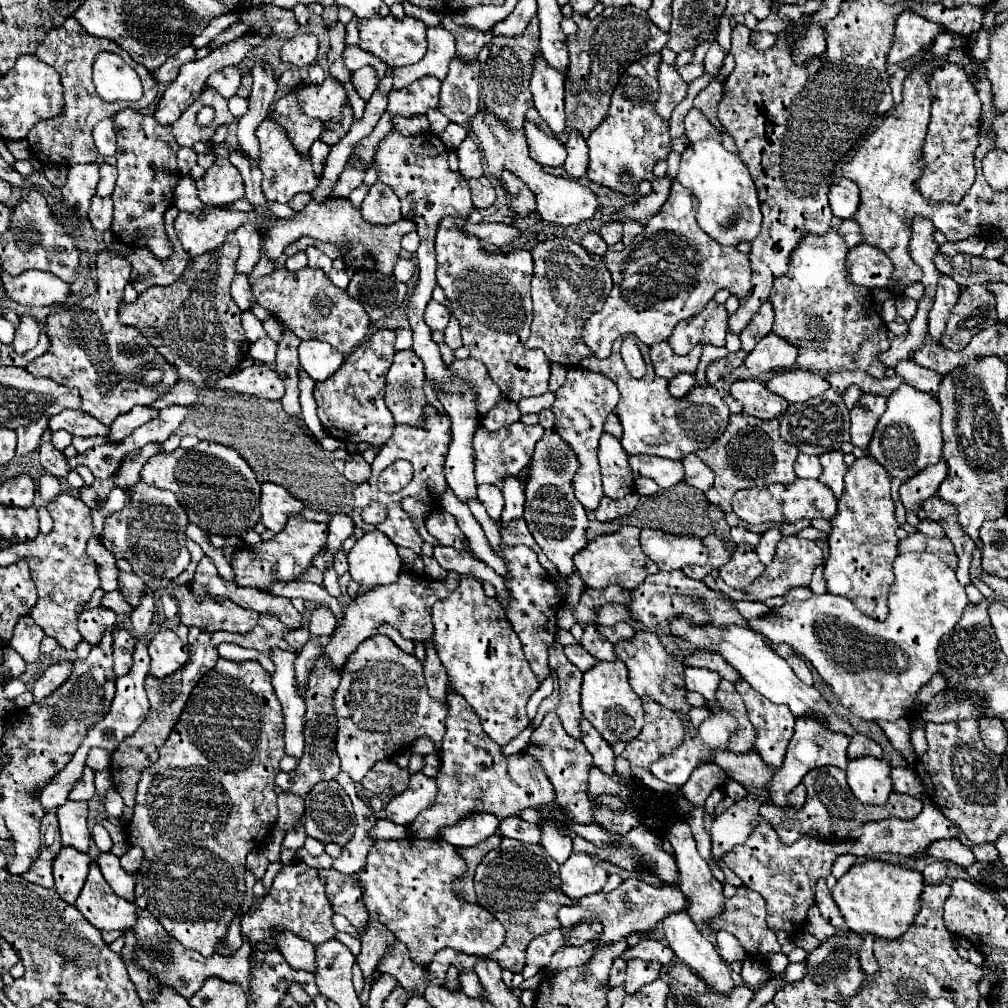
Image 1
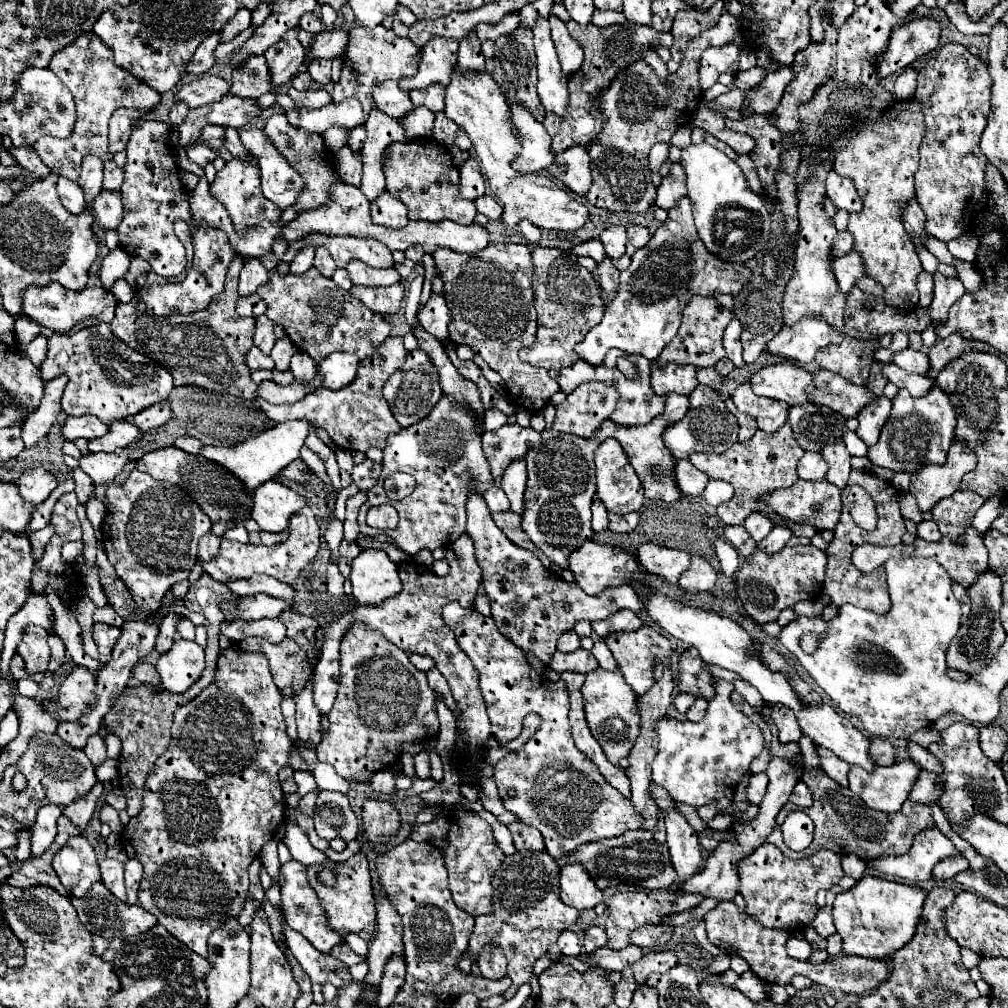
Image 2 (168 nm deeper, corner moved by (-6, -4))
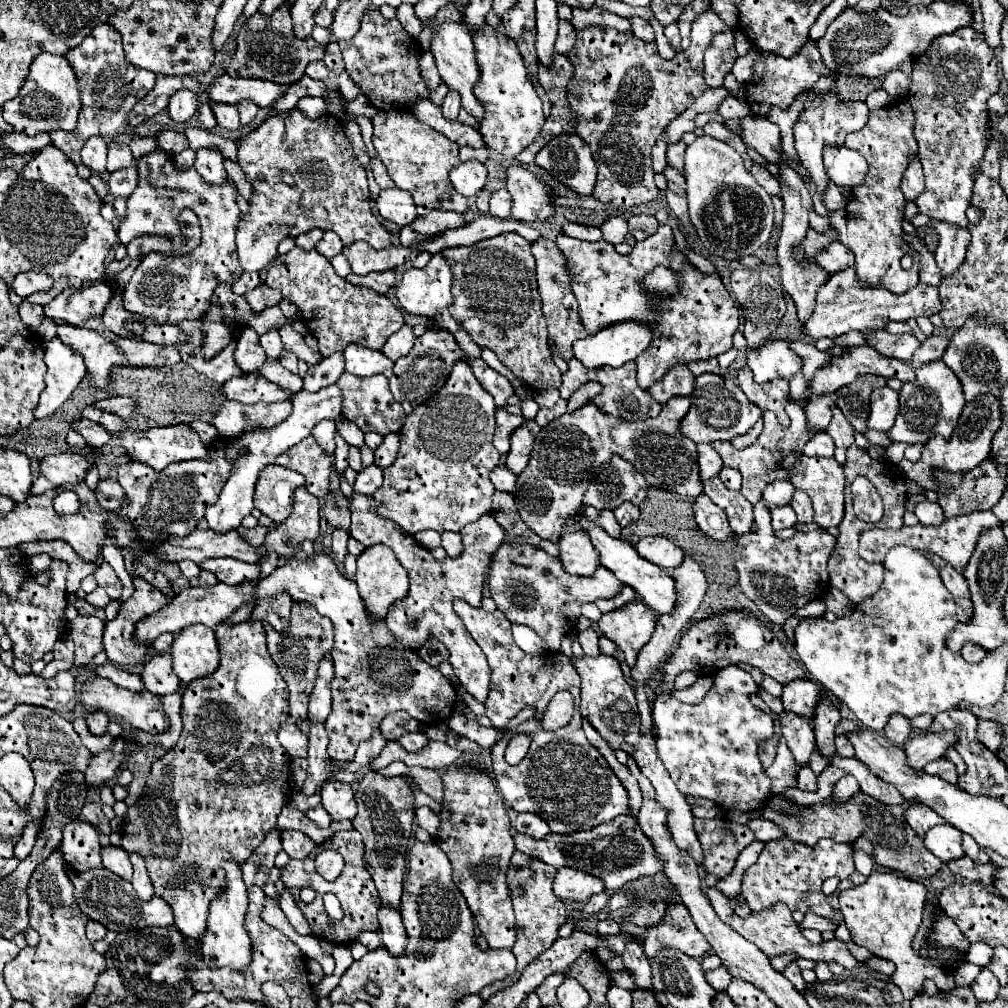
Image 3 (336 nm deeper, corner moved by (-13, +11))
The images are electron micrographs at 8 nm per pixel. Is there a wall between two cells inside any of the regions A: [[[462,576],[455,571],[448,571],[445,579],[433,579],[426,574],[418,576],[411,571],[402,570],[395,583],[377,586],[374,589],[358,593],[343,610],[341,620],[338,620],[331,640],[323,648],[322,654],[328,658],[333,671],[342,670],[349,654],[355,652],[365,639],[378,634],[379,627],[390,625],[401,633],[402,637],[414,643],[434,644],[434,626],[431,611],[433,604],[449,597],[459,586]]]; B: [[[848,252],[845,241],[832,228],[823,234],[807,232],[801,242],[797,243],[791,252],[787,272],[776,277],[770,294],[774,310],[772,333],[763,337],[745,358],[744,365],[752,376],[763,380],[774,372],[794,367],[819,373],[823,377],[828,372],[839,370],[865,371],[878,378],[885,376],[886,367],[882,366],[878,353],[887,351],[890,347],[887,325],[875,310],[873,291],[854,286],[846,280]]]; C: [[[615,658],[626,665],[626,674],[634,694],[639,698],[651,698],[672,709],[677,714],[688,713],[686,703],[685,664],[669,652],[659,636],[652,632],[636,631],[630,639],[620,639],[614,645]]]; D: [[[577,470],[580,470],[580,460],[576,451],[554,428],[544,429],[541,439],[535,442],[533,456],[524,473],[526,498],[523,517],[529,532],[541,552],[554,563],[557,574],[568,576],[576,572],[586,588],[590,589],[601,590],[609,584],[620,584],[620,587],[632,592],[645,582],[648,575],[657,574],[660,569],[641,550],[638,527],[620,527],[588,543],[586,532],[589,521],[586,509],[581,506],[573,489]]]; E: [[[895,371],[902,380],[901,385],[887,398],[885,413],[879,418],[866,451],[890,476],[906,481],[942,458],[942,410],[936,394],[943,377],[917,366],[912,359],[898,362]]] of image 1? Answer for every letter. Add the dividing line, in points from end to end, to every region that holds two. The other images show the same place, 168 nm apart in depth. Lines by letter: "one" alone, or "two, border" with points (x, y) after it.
A: one
B: two, border (772, 332), (775, 332), (782, 338), (786, 338), (794, 345), (798, 351), (795, 366)
C: one
D: two, border (587, 541), (572, 557), (572, 563), (576, 571)
E: two, border (902, 382), (919, 390), (935, 396)

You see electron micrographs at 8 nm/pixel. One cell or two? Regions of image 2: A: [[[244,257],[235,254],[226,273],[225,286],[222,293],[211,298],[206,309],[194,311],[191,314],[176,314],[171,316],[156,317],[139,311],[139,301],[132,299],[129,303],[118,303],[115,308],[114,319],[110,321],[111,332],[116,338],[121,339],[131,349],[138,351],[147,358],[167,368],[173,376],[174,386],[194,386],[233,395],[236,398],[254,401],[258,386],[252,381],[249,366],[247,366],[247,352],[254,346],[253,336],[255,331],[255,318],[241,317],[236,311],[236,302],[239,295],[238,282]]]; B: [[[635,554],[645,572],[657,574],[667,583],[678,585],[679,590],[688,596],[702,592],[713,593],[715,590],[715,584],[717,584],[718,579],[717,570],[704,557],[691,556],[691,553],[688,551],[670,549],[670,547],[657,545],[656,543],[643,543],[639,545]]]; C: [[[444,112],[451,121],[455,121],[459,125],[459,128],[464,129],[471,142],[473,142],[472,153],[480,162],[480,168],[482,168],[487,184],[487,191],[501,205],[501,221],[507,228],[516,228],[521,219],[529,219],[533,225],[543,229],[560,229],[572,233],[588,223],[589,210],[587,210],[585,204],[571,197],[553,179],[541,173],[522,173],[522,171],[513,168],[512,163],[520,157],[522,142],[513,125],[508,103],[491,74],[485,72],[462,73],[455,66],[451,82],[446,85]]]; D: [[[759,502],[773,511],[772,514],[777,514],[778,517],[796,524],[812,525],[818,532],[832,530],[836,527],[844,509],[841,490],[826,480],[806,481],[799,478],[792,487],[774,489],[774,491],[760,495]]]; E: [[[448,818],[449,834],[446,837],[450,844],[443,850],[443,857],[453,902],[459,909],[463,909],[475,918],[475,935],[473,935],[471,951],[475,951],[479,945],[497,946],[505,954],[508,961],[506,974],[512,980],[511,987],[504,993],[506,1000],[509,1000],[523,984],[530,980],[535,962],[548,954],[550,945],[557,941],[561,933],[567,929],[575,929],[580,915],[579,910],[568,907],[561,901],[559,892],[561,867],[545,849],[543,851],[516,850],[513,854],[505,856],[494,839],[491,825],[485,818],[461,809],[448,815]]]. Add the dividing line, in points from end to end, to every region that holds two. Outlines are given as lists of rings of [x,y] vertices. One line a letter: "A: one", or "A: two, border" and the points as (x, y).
A: one
B: two, border (692, 556), (690, 564), (678, 577), (676, 584)
C: one
D: one
E: two, border (506, 856), (491, 875), (492, 909), (489, 913), (478, 915), (475, 918)

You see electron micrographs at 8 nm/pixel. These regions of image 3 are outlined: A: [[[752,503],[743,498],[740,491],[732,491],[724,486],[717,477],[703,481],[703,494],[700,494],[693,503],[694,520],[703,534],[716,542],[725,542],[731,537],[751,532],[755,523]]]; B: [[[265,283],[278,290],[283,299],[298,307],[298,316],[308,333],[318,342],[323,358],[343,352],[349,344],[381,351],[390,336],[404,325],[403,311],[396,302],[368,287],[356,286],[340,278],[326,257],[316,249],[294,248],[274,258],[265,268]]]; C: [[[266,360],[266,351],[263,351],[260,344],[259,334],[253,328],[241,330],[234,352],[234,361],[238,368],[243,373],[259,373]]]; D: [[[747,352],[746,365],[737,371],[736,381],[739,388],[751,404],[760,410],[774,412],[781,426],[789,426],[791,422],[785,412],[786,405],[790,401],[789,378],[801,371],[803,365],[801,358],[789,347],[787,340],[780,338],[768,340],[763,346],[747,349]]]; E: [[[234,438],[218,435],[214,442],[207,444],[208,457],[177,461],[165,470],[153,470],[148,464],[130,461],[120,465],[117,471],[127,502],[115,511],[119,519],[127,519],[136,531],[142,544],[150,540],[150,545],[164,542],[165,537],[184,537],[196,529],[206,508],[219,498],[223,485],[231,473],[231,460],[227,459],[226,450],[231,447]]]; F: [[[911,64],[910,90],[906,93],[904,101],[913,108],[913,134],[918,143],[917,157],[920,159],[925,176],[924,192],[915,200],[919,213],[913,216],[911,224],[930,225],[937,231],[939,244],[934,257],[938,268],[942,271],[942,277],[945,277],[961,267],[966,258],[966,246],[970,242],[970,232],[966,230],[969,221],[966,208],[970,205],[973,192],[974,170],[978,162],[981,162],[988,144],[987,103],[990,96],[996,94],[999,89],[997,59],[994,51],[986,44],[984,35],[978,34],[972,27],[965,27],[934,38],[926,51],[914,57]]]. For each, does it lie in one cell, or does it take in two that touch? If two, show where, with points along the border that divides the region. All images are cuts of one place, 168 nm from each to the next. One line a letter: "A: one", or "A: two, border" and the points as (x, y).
A: two, border (703, 494), (705, 493), (723, 511), (729, 526), (736, 535)
B: one
C: one
D: two, border (746, 364), (752, 373), (752, 377), (758, 383), (780, 376), (788, 379)
E: one
F: two, border (918, 213), (934, 220), (940, 219), (965, 227)

